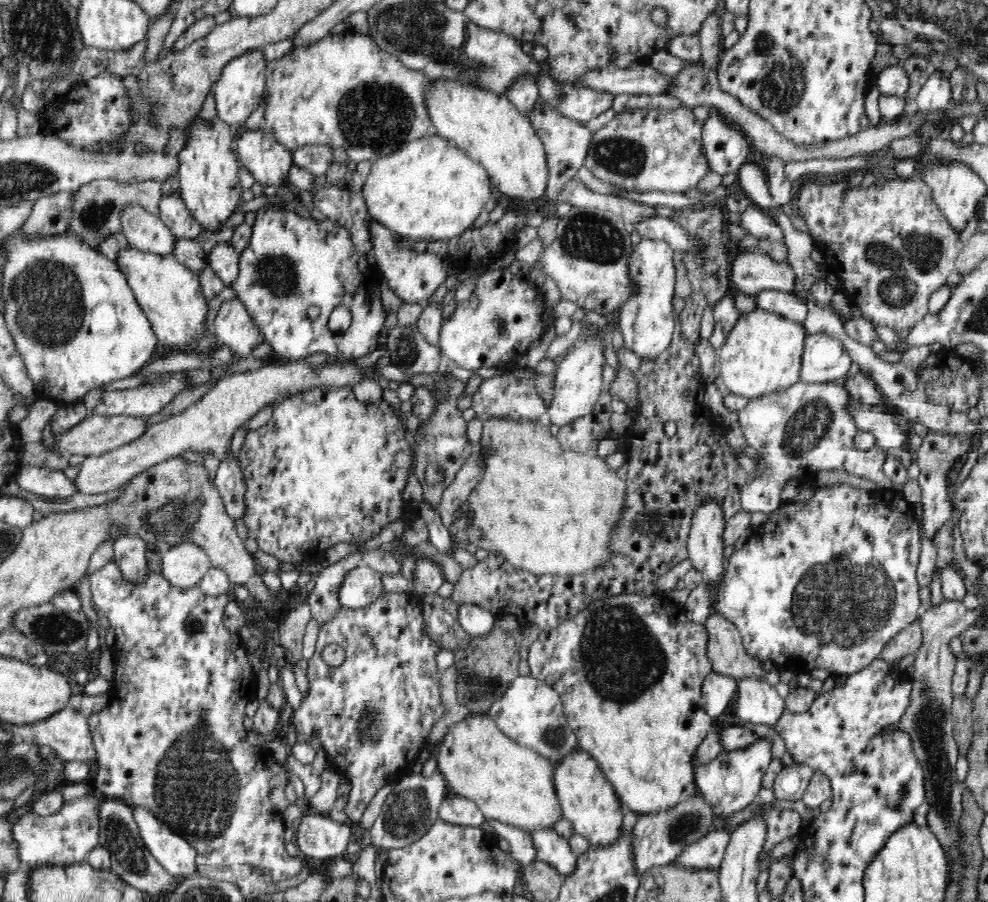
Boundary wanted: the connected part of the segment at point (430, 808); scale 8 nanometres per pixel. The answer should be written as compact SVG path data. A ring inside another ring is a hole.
M434 771L430 777L423 777L419 773L408 775L408 778L396 783L386 796L380 815L366 832L366 839L371 844L388 850L416 842L429 832L434 822L438 822L440 805L448 795L444 777L438 771Z

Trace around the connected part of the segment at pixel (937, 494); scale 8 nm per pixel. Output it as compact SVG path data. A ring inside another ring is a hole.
M928 436L923 438L922 446L917 450L914 455L915 461L917 462L920 471L918 483L922 488L922 515L918 522L918 536L921 539L925 536L933 542L934 535L952 518L952 509L954 502L948 500L948 472L952 470L952 466L962 458L962 454L966 454L972 446L972 440L970 438L950 438L950 436Z

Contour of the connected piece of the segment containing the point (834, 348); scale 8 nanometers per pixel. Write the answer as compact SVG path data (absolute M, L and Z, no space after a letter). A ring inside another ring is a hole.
M828 334L808 335L805 337L799 380L804 383L840 381L846 376L852 361L838 338Z

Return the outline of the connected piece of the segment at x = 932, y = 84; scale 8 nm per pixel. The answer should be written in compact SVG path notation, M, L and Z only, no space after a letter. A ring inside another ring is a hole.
M934 71L924 86L920 89L918 96L914 100L915 108L922 113L932 111L942 111L948 107L948 102L952 98L950 86L950 73L948 71Z

